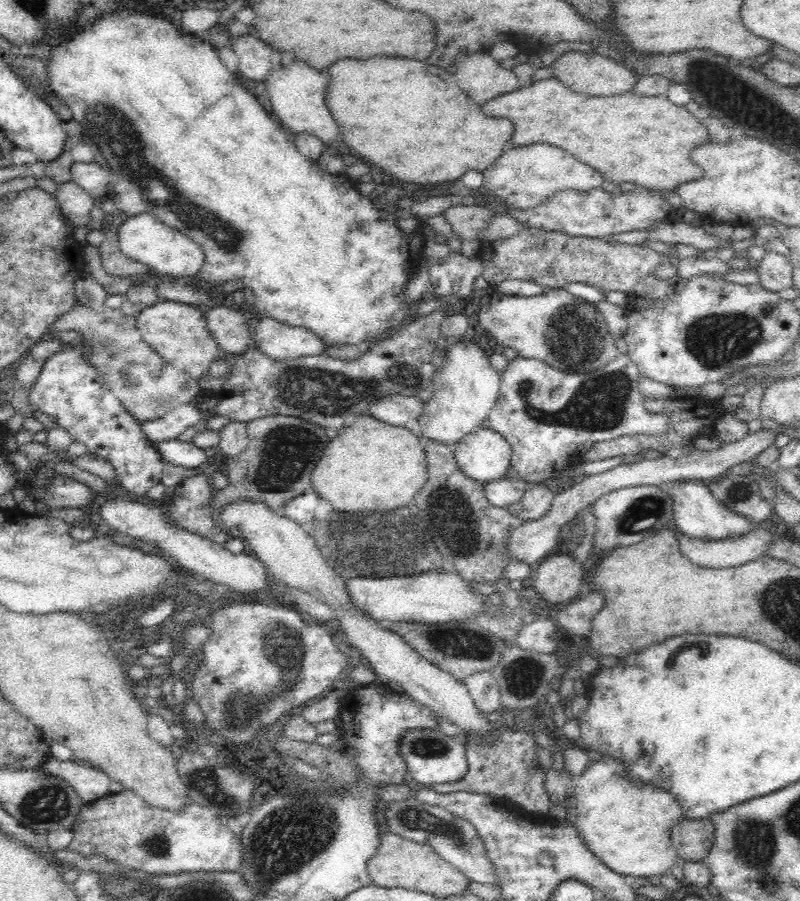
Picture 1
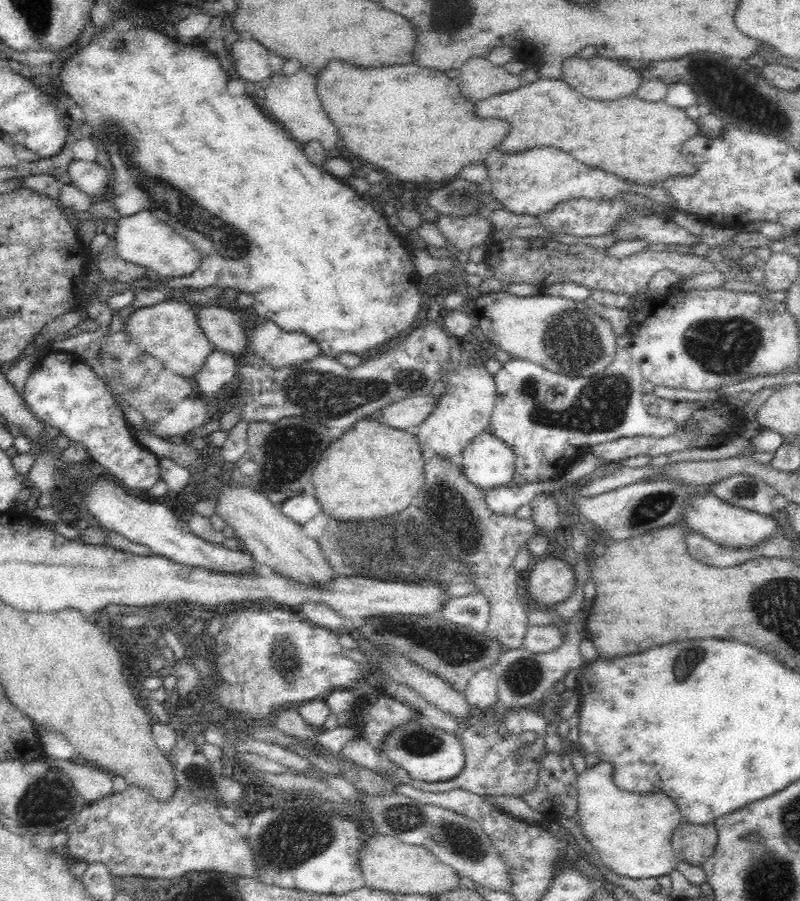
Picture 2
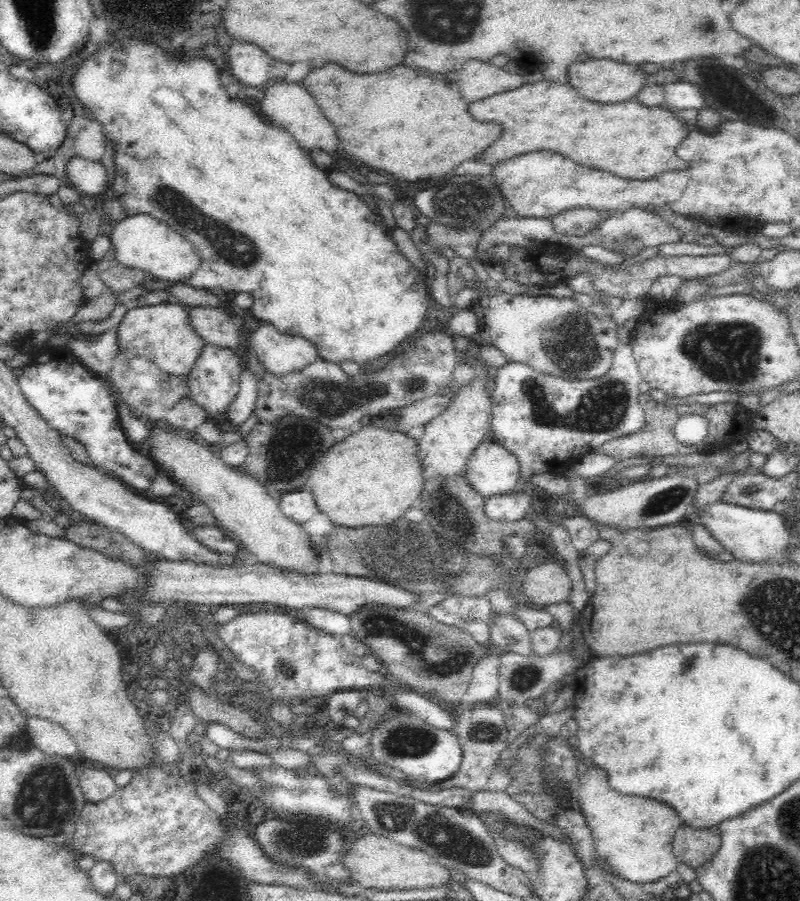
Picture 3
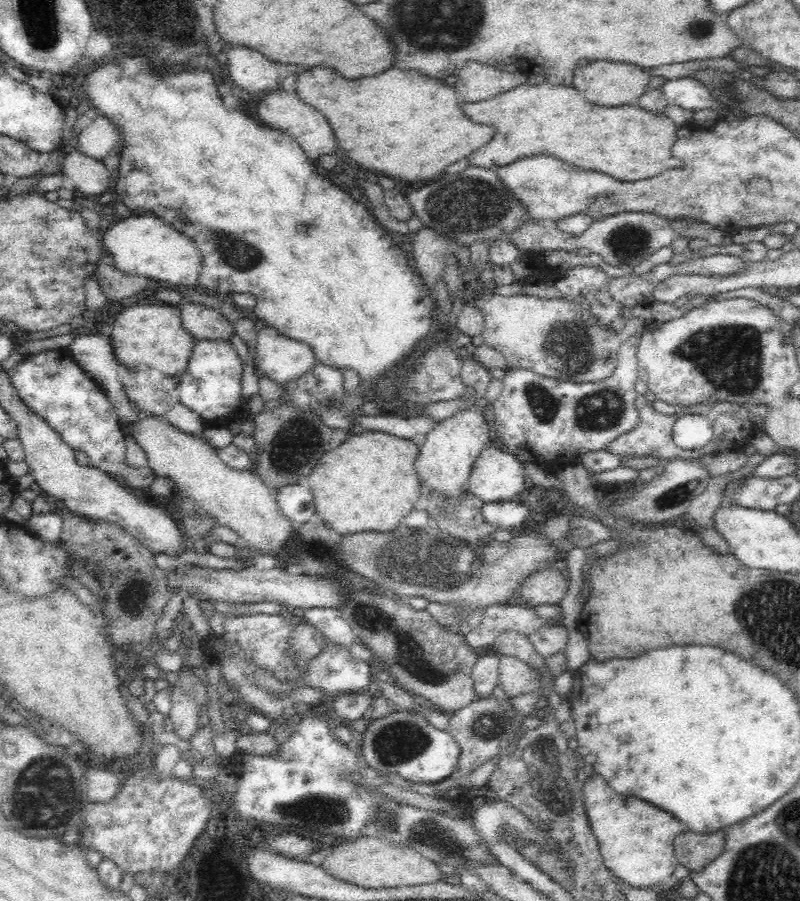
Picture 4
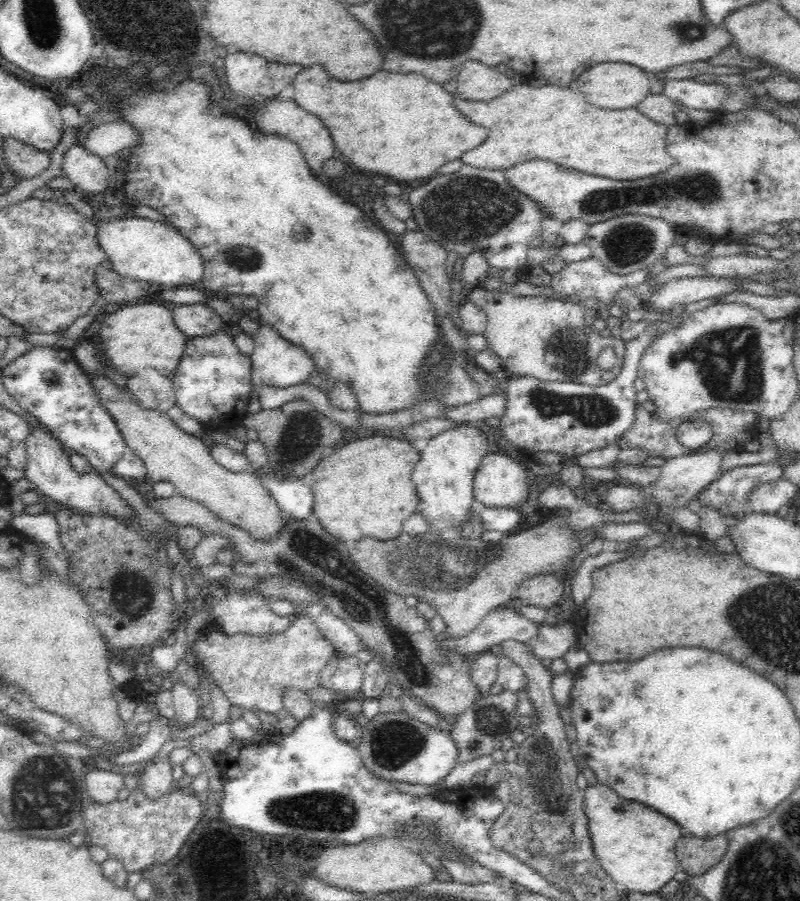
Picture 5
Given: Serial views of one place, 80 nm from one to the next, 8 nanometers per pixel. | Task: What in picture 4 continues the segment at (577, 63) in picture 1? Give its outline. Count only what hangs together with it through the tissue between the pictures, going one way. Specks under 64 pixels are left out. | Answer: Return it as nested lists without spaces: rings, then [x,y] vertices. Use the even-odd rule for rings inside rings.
[[[598,60],[594,66],[588,64],[584,68],[578,68],[574,74],[574,88],[588,102],[598,104],[598,106],[622,106],[636,104],[644,92],[648,89],[651,73],[626,62],[608,62],[608,60]]]

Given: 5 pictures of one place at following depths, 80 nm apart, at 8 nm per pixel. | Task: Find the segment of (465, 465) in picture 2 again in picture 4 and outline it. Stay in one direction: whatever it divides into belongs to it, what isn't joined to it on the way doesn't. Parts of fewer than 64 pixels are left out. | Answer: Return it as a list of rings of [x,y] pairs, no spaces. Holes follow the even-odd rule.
[[[488,446],[472,468],[468,491],[483,503],[517,500],[524,489],[523,464],[504,449]]]

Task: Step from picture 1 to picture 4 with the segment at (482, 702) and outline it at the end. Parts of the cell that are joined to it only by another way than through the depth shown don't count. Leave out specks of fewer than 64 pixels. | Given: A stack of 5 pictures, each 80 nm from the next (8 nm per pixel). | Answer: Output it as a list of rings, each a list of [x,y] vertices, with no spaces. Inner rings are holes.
[[[491,651],[481,652],[476,658],[471,672],[476,698],[493,696],[494,688],[499,684],[498,664],[499,655]]]

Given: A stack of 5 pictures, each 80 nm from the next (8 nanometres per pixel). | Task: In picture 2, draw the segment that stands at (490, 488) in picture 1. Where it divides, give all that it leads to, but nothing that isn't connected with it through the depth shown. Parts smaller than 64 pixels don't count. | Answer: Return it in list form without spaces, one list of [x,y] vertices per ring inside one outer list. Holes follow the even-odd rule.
[[[552,479],[546,482],[523,483],[515,485],[510,483],[503,487],[494,487],[486,491],[486,506],[496,515],[515,515],[516,510],[528,507],[531,500],[539,493],[552,492],[556,482]]]

